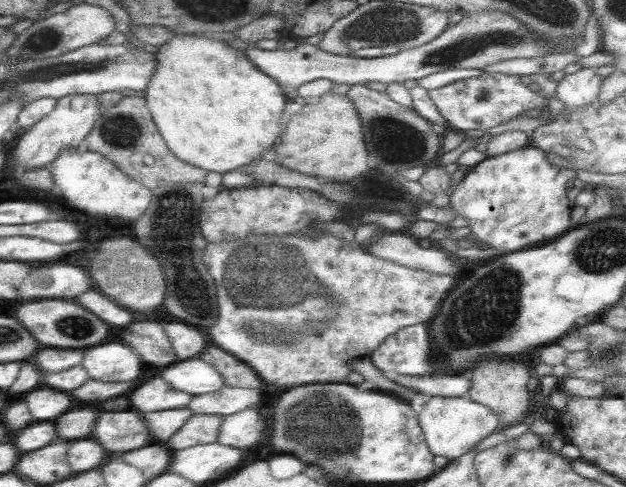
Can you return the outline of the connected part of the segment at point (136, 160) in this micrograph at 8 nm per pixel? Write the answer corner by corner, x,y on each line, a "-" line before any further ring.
134,95
121,98
119,103
103,109
95,117
95,123
83,137
81,148
102,155
131,181
147,187
148,190
163,183
204,183
203,170
177,159
167,149
149,113
144,98

